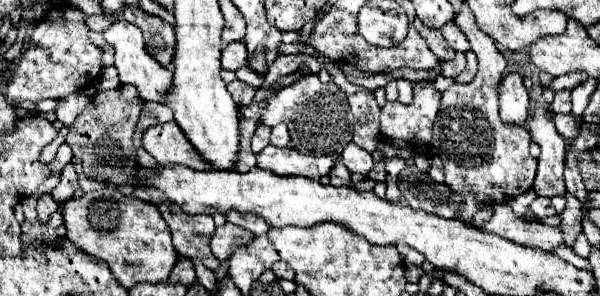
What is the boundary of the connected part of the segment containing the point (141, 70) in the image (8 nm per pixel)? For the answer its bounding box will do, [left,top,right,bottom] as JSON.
[102,16,172,102]

